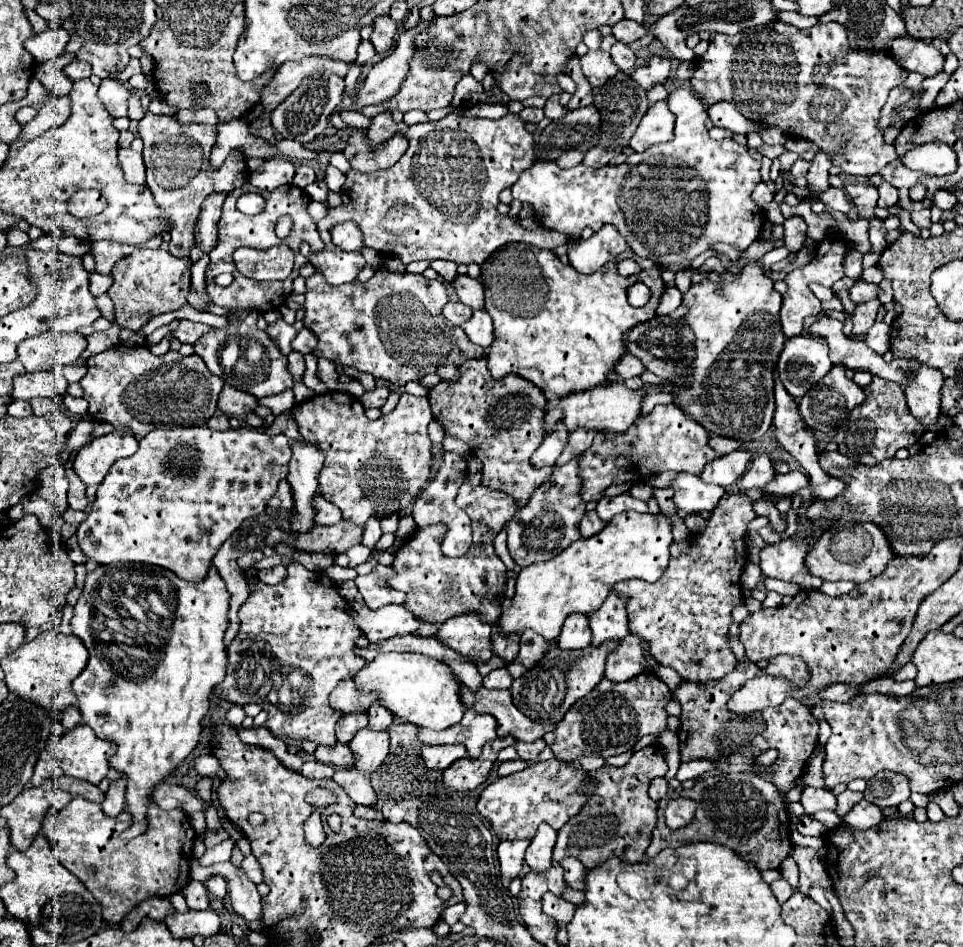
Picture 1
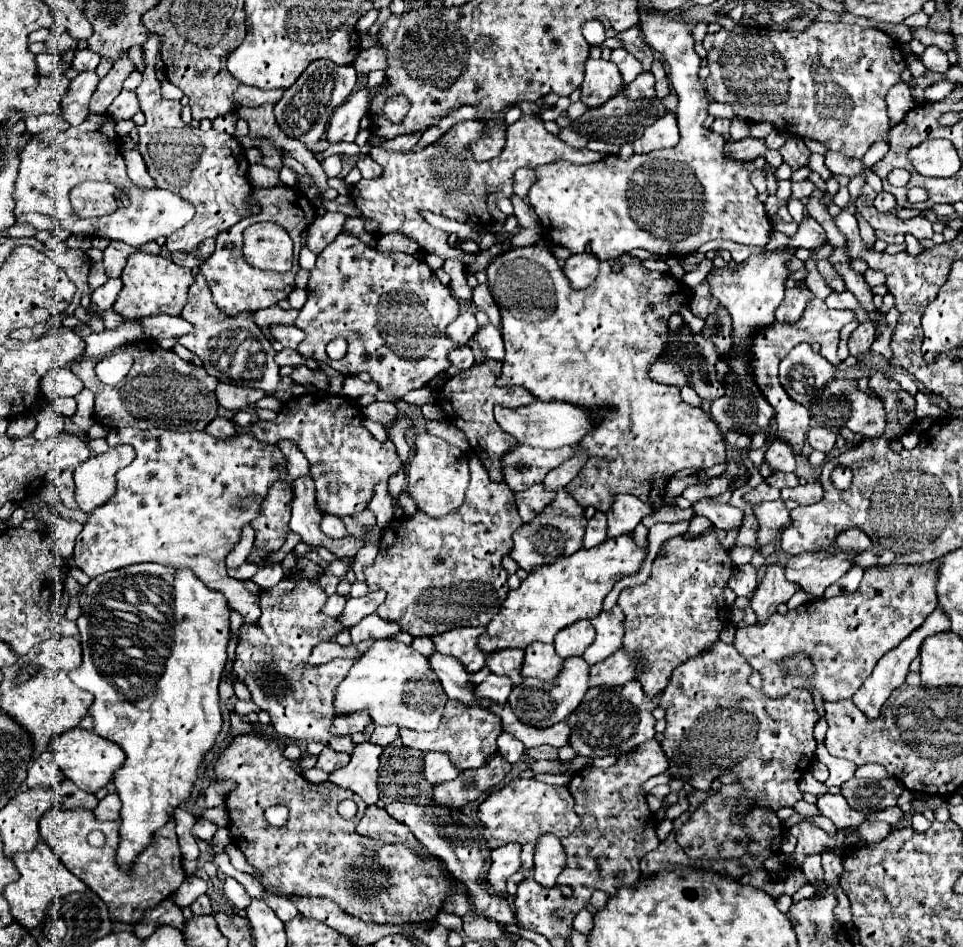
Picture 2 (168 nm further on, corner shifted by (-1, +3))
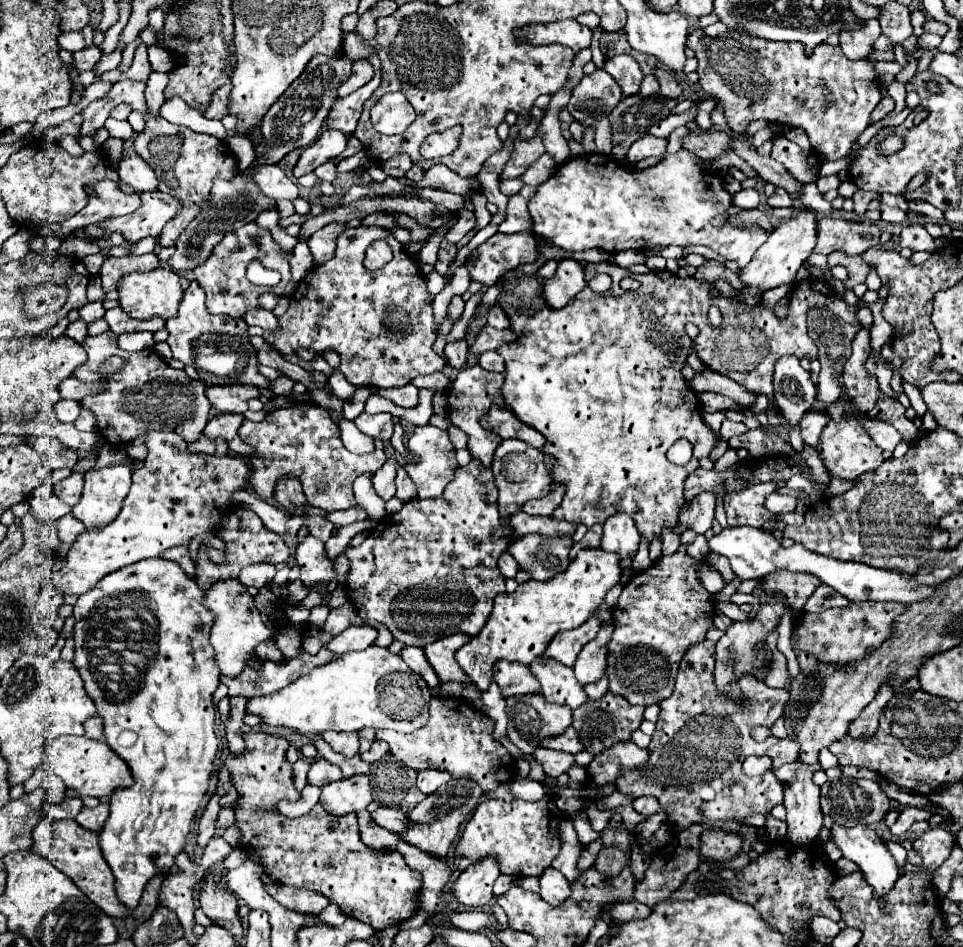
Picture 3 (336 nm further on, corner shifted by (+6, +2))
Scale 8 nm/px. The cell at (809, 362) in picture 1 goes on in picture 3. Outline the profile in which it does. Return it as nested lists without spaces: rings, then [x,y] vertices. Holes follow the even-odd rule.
[[[786,355],[778,359],[774,369],[774,399],[778,403],[780,413],[790,421],[790,445],[802,451],[804,443],[798,431],[798,423],[802,415],[812,407],[816,397],[816,387],[812,383],[810,371],[802,369],[800,359],[794,355]]]

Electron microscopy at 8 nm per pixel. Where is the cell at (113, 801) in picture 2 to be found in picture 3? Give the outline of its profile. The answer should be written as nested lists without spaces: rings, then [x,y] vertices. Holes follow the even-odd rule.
[[[100,803],[100,805],[94,807],[94,809],[84,807],[84,809],[78,813],[76,821],[78,821],[82,827],[90,829],[90,831],[102,831],[102,827],[104,827],[104,823],[106,823],[106,819],[108,819],[108,813],[110,813],[110,805],[108,805],[108,803]]]

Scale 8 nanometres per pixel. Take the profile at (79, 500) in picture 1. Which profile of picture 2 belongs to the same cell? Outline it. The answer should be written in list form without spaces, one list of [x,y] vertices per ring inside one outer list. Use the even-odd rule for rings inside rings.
[[[63,470],[59,474],[59,478],[53,482],[57,492],[59,492],[59,498],[61,502],[67,506],[67,508],[77,508],[77,502],[75,502],[75,482],[73,482],[73,470]]]

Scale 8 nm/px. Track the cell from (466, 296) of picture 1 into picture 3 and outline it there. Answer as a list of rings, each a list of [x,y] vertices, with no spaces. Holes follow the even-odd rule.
[[[494,305],[494,307],[488,311],[488,325],[492,325],[494,329],[508,329],[508,327],[510,327],[510,321],[508,321],[508,317],[504,315],[504,311],[502,311],[498,305]]]

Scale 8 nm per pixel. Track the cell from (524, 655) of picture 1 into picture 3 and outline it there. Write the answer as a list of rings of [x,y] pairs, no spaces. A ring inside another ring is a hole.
[[[538,657],[538,659],[534,659],[534,663],[530,663],[528,669],[540,681],[542,695],[550,703],[568,705],[568,707],[576,709],[588,699],[582,685],[574,679],[572,667],[566,667],[566,665],[558,663],[556,659]]]

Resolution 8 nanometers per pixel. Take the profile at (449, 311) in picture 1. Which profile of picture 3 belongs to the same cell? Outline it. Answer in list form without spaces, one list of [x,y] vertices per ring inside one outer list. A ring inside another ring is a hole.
[[[466,339],[446,343],[444,353],[446,353],[446,357],[448,357],[448,363],[450,363],[452,367],[460,369],[462,365],[466,365],[466,359],[468,359],[468,343],[466,343]]]

